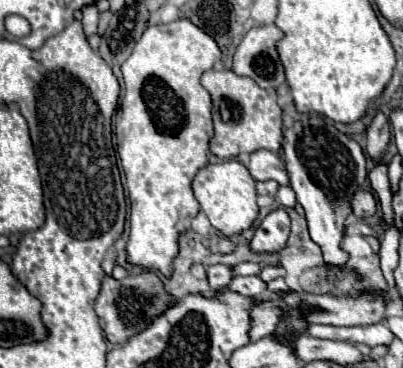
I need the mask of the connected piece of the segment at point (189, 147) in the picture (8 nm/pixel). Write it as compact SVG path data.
M186 18L170 24L146 28L134 52L122 64L126 94L116 110L116 146L126 174L130 198L130 238L128 260L148 270L158 270L166 276L172 272L172 260L178 254L178 234L190 228L190 220L198 214L200 204L192 194L192 178L208 164L208 140L212 138L210 94L202 88L200 76L220 60L220 48L212 36L200 30Z

